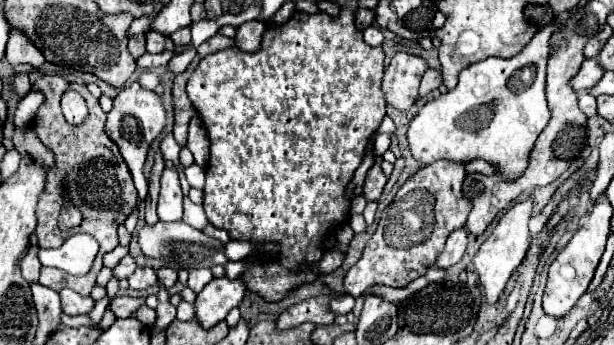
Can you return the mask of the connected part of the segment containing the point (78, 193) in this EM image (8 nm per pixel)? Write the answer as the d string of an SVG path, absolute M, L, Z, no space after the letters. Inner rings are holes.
M48 76L48 78L40 78L36 80L34 88L42 90L46 100L40 106L36 120L34 120L34 130L38 134L38 138L54 152L56 156L56 166L52 170L48 170L46 176L46 188L44 194L40 196L36 214L38 214L38 226L36 226L36 236L40 240L42 248L60 248L72 234L90 234L96 238L96 242L100 244L100 250L96 254L96 260L90 268L88 274L84 276L72 276L60 268L42 268L40 270L40 284L48 286L52 290L62 290L62 288L72 288L74 292L78 292L80 296L88 296L92 286L96 284L96 274L102 268L102 256L106 252L112 252L118 246L118 226L132 214L132 210L136 208L138 202L138 194L132 182L132 176L128 172L128 166L124 162L124 158L118 152L118 146L104 134L104 124L106 124L106 114L98 104L98 98L92 96L86 86L74 84L74 82L66 82L60 76ZM66 90L76 90L82 92L86 104L88 104L88 120L82 126L70 126L60 110L60 96ZM64 202L72 202L76 208L80 208L84 220L78 228L74 228L72 232L60 232L58 228L58 216L60 210L64 206Z

